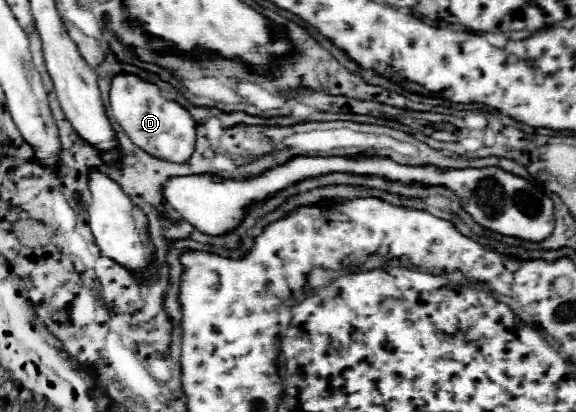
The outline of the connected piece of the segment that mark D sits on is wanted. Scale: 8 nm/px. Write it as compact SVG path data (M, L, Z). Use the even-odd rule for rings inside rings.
M116 74L110 84L110 108L128 138L144 152L176 164L182 164L192 156L196 142L194 118L184 106L164 98L156 84L146 82L136 74Z

